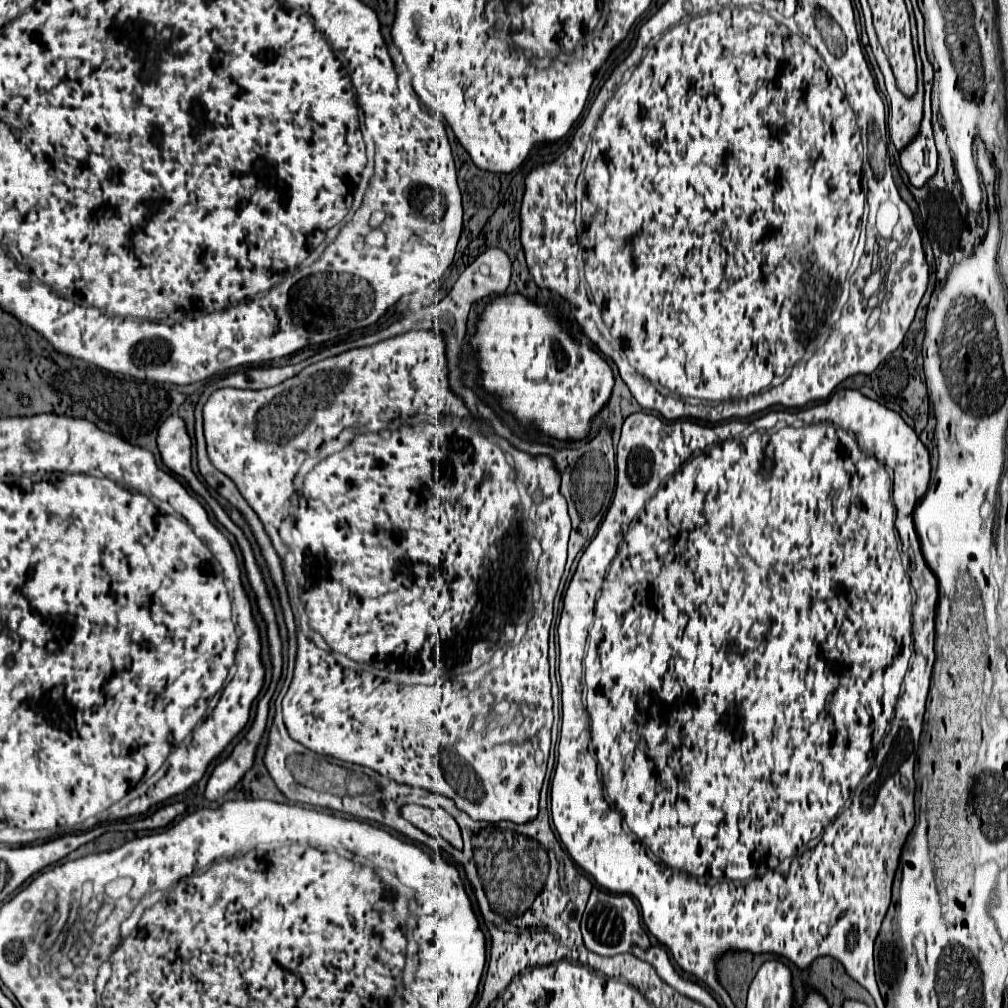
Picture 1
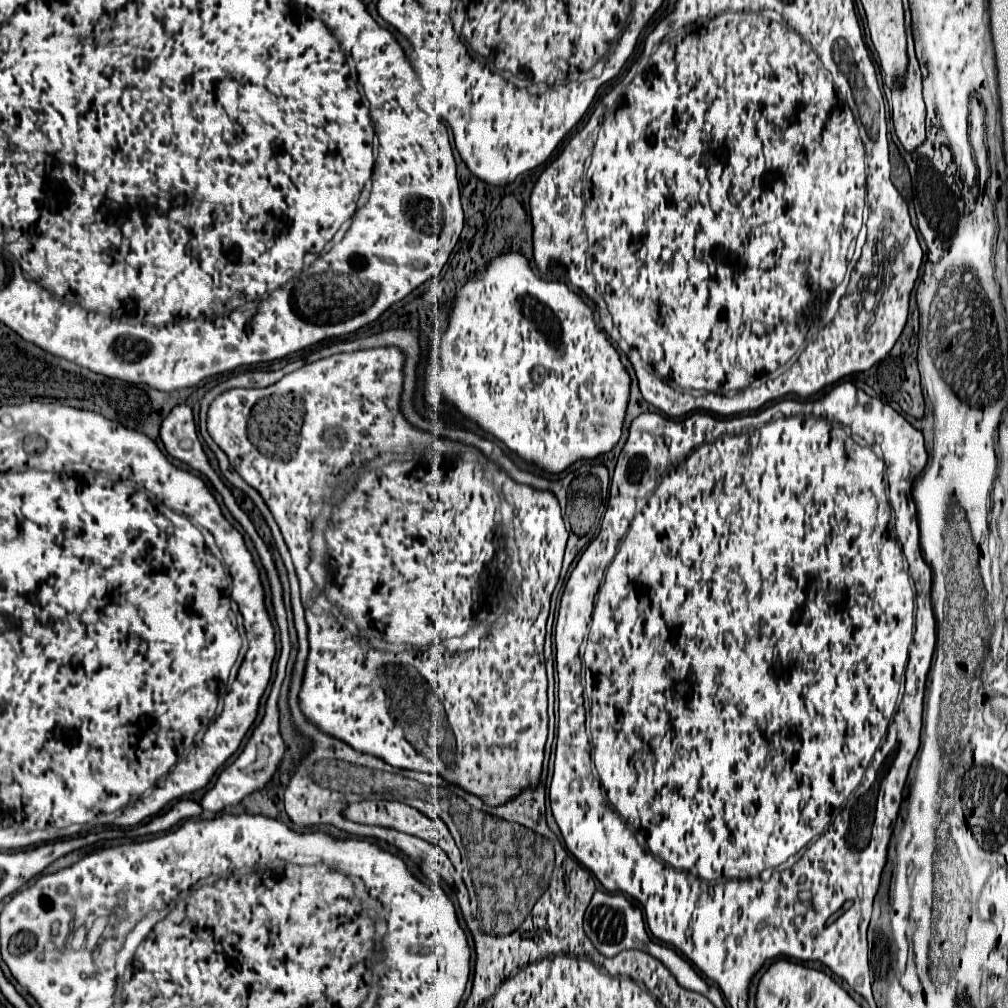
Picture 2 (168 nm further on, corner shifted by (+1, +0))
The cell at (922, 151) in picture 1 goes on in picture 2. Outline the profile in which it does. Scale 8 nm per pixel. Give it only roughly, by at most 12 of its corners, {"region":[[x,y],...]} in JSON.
{"region":[[908,38],[904,86],[890,92],[896,134],[906,150],[926,140],[922,74]]}

